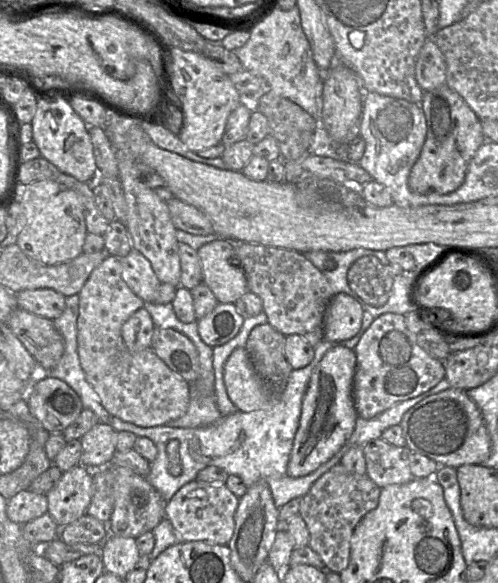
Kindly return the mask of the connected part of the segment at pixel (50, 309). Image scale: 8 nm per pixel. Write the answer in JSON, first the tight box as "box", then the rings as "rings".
{"box":[16,289,65,320],"rings":[[[52,289],[22,290],[16,293],[18,306],[36,316],[55,320],[65,309],[65,296]]]}

